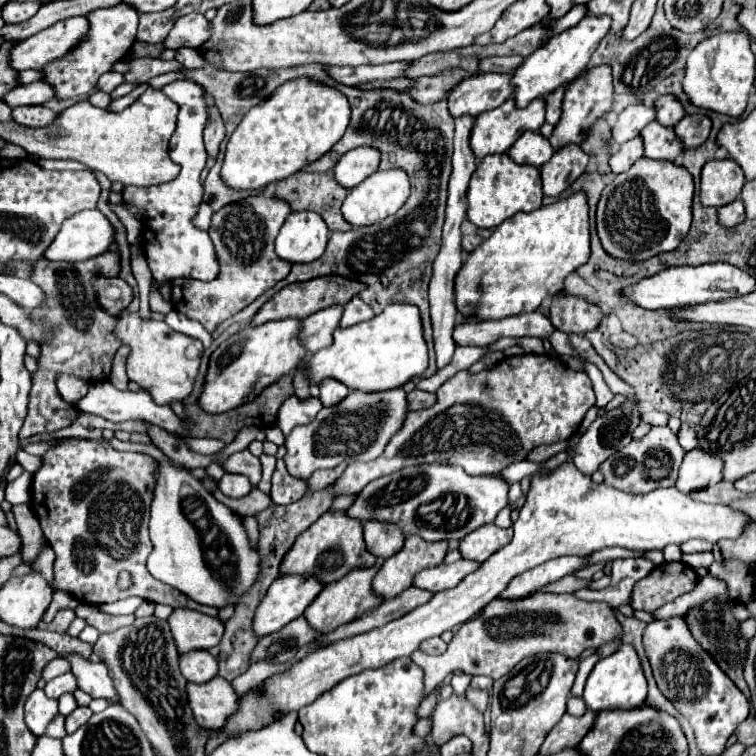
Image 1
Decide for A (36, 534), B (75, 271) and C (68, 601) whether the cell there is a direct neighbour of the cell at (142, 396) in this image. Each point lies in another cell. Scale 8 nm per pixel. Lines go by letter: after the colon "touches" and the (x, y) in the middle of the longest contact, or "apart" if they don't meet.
A: apart
B: touches (98, 381)
C: apart

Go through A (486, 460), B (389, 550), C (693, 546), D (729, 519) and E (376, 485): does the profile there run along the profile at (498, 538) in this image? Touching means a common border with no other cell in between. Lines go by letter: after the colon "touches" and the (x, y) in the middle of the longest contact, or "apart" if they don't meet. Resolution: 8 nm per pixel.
A: apart
B: apart
C: apart
D: touches (500, 547)
E: touches (475, 529)

